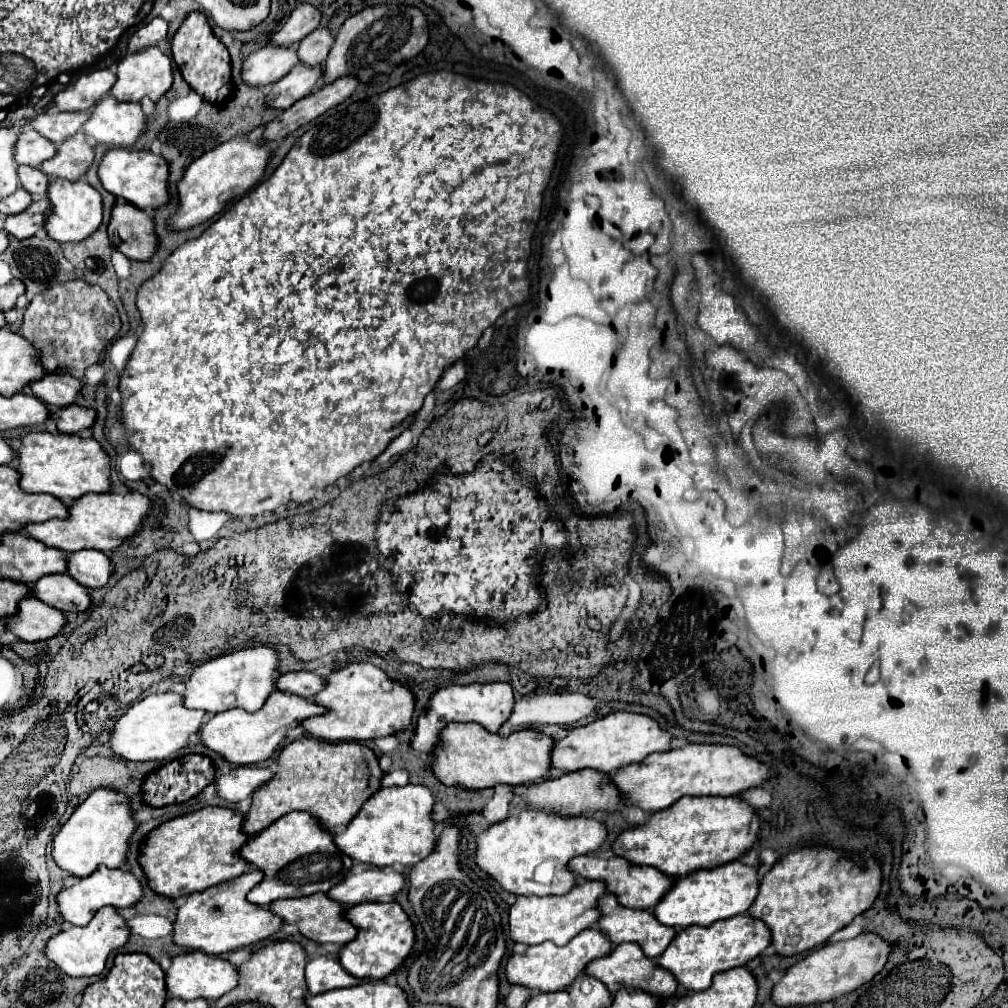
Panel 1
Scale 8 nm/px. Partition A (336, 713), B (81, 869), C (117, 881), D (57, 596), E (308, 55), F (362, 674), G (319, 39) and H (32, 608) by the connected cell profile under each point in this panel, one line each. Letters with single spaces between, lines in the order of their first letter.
A F
B
C
D
E G
H

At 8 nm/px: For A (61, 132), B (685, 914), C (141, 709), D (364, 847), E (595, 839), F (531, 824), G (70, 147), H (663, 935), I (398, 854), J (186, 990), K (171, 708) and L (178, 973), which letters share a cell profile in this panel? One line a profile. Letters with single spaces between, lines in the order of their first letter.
A
B
C K
D I
E F
G
H
J L

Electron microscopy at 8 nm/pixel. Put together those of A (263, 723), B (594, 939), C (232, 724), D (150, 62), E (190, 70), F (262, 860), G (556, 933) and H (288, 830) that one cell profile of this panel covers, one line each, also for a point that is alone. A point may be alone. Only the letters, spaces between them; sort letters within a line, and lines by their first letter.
A C
B
D
E
F H
G

